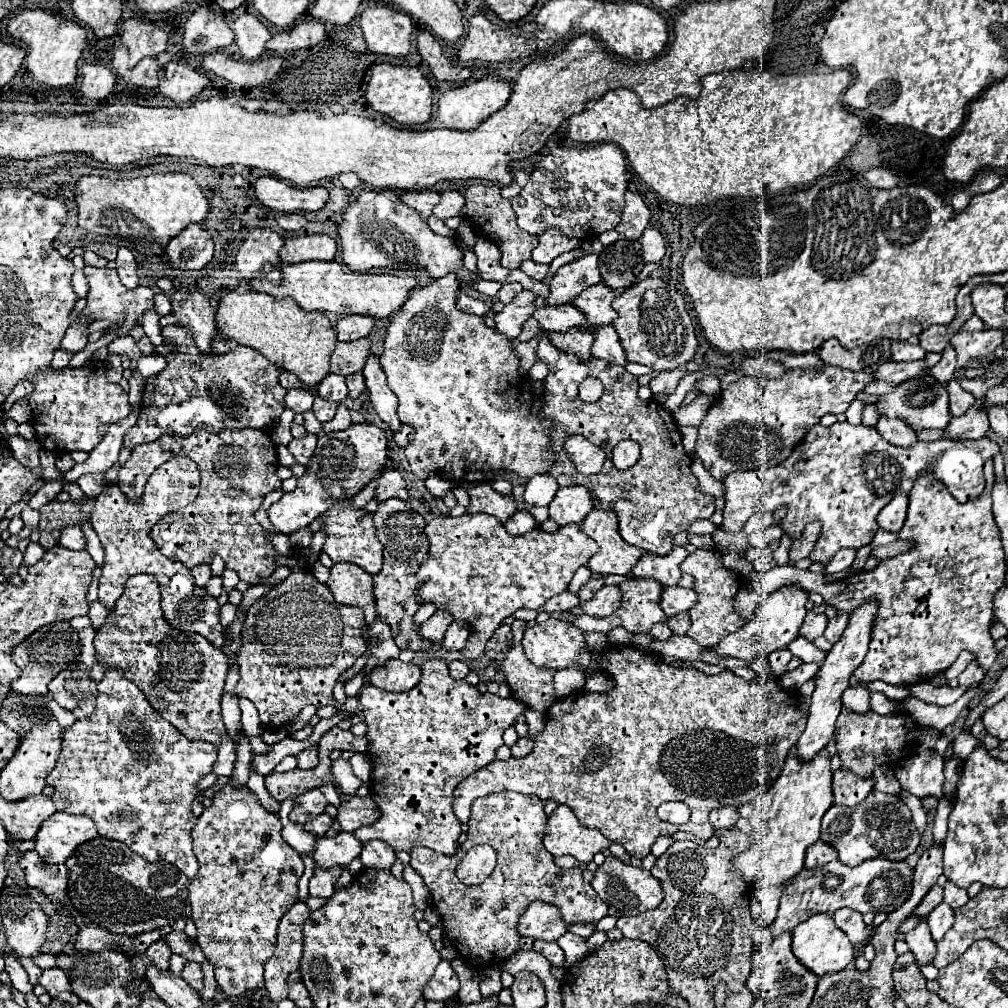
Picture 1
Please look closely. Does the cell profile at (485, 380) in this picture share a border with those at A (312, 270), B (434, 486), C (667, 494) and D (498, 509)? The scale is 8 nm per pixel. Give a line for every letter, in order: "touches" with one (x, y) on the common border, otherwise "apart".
A: touches (404, 301)
B: touches (442, 478)
C: touches (549, 440)
D: touches (478, 481)

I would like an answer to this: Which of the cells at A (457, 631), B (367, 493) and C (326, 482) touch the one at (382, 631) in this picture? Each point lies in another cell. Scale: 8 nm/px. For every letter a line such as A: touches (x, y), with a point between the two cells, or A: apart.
A: apart
B: apart
C: apart

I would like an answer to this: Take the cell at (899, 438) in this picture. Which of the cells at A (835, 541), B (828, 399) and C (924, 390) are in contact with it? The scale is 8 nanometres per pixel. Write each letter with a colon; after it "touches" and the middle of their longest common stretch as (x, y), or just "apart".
A: touches (890, 442)
B: apart
C: touches (900, 420)

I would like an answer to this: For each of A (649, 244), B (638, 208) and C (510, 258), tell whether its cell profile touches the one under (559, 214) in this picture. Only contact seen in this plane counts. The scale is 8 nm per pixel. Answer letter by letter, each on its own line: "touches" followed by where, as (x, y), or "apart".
A: apart
B: touches (621, 210)
C: touches (518, 223)

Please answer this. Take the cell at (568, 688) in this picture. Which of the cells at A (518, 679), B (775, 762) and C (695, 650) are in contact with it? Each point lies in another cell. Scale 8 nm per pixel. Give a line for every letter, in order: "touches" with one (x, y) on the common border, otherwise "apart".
A: touches (553, 685)
B: touches (573, 667)
C: apart

